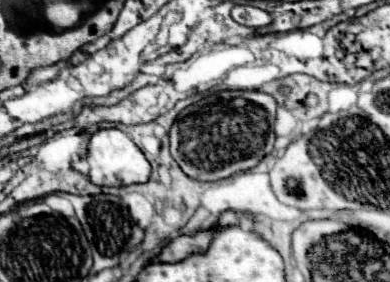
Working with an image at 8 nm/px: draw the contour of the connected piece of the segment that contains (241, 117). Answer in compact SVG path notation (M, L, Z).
M221 91L185 107L171 127L171 155L185 175L197 181L219 181L255 167L273 151L277 103L261 91Z

